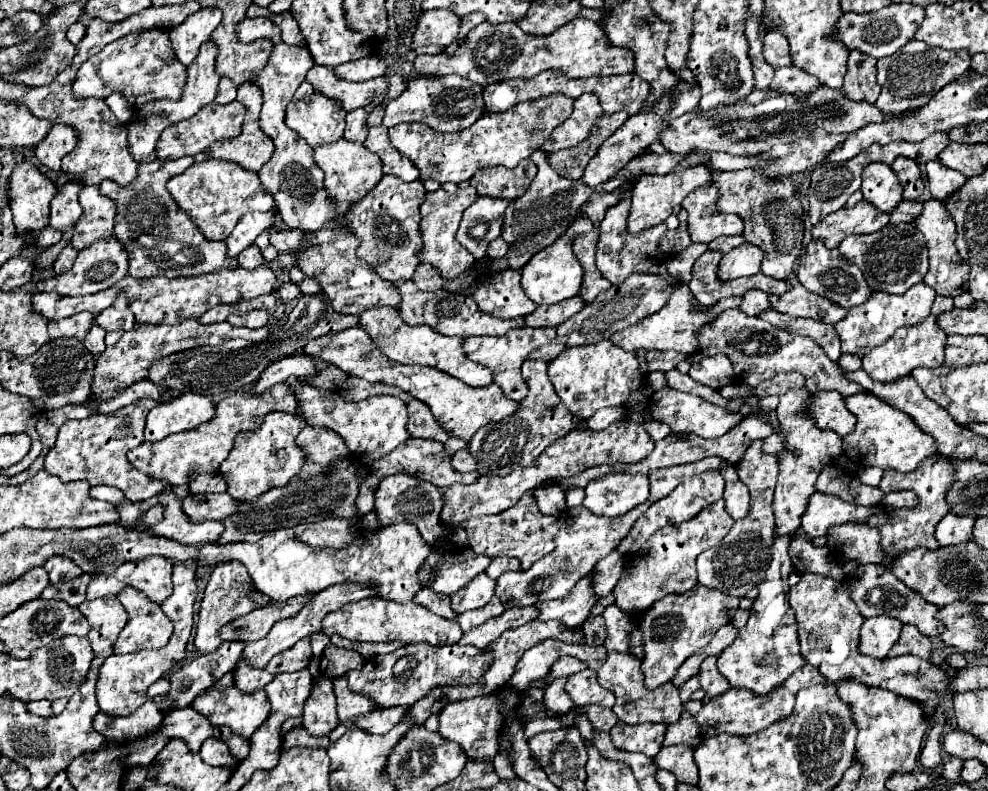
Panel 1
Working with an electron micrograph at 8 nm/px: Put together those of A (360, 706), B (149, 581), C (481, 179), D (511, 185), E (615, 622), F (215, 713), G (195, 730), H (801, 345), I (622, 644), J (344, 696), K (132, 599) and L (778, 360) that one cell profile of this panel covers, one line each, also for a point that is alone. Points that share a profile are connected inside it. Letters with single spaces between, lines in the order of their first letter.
A J
B
C D
E I
F
G
H L
K

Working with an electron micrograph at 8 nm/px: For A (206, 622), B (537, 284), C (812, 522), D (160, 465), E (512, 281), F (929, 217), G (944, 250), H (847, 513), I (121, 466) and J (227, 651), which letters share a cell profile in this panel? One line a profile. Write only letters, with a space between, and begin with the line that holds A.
A
B
C H
D
E
F G
I
J

